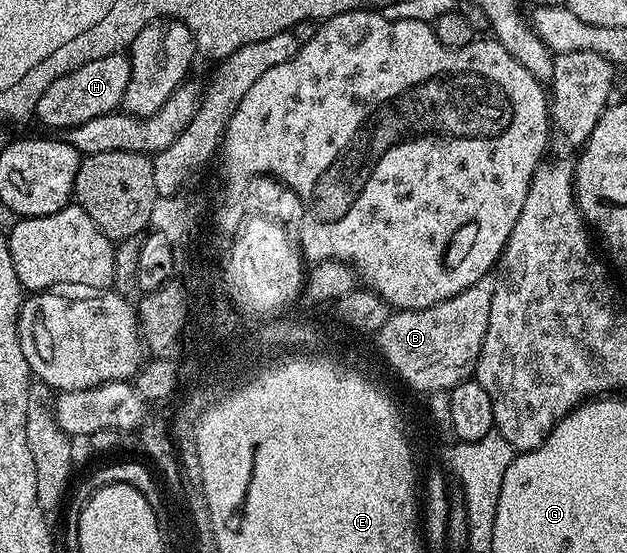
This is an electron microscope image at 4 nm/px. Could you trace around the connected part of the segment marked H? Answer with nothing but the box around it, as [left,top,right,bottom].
[33,54,131,129]

